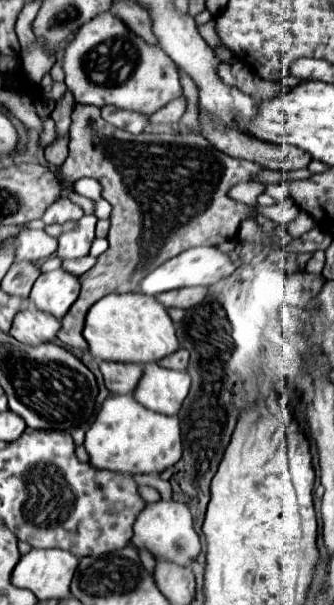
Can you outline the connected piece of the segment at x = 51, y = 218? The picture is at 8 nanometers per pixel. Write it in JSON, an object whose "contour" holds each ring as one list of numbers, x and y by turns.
{"contour":[[61,197,45,211,43,221,45,225,51,225,51,223,65,223,71,219,81,219,81,217,83,217,83,209,75,205,73,201,69,201,67,197]]}

